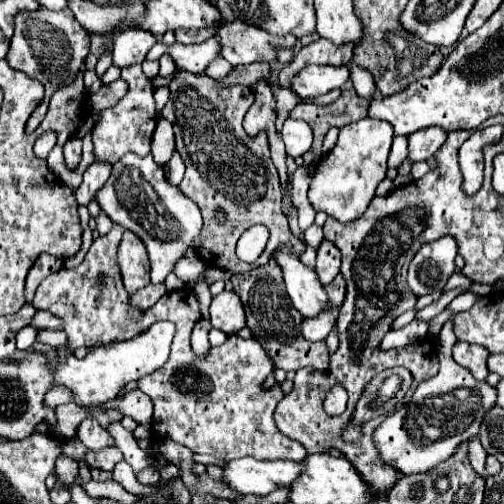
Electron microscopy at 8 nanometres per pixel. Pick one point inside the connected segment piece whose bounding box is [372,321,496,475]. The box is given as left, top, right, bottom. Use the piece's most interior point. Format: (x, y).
(444, 411)

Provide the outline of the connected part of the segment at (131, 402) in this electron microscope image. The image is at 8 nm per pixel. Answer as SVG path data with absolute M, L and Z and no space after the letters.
M134 389L132 393L126 393L124 397L118 397L102 407L92 407L90 411L106 411L106 409L118 409L122 415L132 417L138 425L150 425L152 423L152 401L142 391Z

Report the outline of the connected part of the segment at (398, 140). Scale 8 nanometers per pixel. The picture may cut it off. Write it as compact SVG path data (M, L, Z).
M394 137L388 167L398 167L406 157L408 157L408 141L406 141L406 137Z

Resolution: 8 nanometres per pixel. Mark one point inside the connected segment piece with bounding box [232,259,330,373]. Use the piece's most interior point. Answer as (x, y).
(269, 313)

